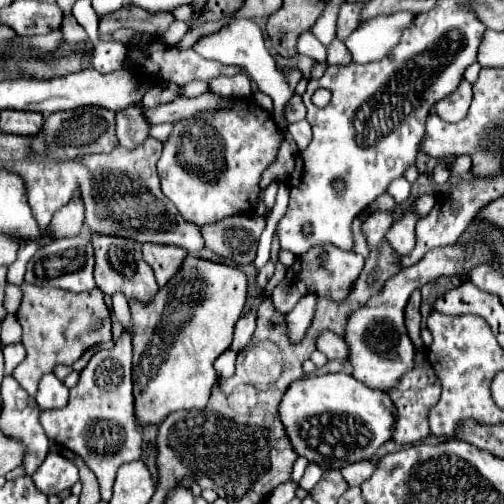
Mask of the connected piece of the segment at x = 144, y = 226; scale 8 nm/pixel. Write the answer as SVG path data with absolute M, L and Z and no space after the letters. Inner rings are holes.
M37 136L31 146L39 154L39 158L31 158L29 162L27 160L7 162L3 166L15 170L19 176L25 178L29 204L41 228L49 226L51 216L59 210L59 206L65 206L71 200L71 194L75 192L77 186L85 202L85 222L91 232L117 234L117 236L133 238L141 244L143 242L171 244L185 248L191 254L203 250L203 236L199 226L185 222L177 212L177 208L165 198L165 194L159 188L159 176L155 174L157 172L155 164L161 156L161 148L163 148L161 142L147 138L135 150L117 146L109 154L93 154L65 162L61 160L47 162L47 158L43 158L45 144L41 136Z

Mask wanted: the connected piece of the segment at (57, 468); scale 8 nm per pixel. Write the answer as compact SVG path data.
M49 452L45 462L35 472L33 480L43 494L61 494L79 480L79 470L71 460L63 458L57 452Z

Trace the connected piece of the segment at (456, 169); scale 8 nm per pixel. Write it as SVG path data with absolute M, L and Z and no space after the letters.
M459 156L459 158L451 160L451 162L453 162L453 164L451 164L451 170L453 170L453 174L457 174L457 176L467 174L467 172L471 170L471 156Z

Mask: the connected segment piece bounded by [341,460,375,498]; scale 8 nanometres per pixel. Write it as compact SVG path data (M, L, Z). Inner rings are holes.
M363 460L363 462L355 462L355 464L349 464L349 466L343 466L343 468L341 468L343 478L345 478L347 484L349 484L347 494L351 494L351 496L357 498L361 484L363 484L367 478L371 478L373 470L375 470L375 462L371 462L371 460Z

